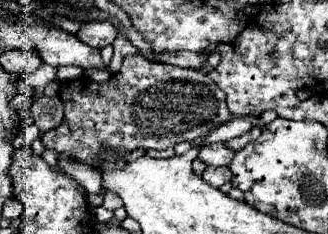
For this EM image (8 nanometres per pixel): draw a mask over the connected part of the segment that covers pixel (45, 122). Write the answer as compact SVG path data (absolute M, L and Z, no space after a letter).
M43 95L27 107L27 113L31 115L31 119L39 127L39 131L45 133L63 121L63 103L59 97Z

